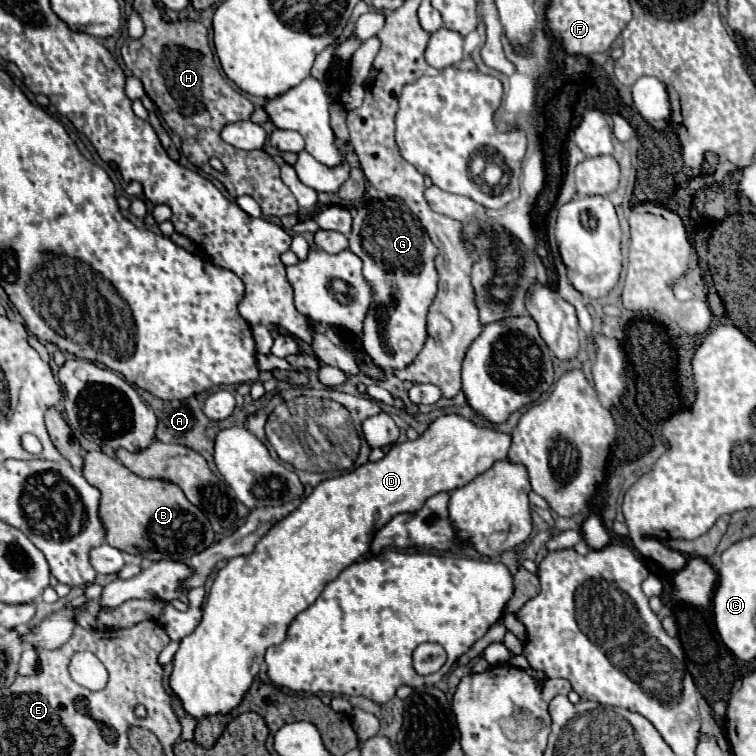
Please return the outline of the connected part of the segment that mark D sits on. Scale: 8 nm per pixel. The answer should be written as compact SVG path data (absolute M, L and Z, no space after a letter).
M448 413L434 419L416 441L394 443L384 459L376 463L368 461L354 471L326 479L314 487L314 491L296 511L276 523L258 541L250 555L232 557L216 575L202 609L202 621L188 637L180 641L172 663L174 669L170 675L170 687L182 701L186 715L192 719L202 719L208 715L228 715L232 709L236 709L256 679L260 665L264 663L266 649L284 641L290 621L318 599L326 583L334 581L348 565L368 555L372 537L394 515L414 513L428 497L440 491L450 493L456 487L464 487L474 477L488 471L494 461L506 459L510 443L512 437L508 433L484 429L458 413Z

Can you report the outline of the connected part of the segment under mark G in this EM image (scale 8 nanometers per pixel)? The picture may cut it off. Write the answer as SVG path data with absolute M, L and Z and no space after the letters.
M378 199L356 209L350 251L364 261L364 275L374 291L362 331L364 351L382 369L406 367L418 355L428 337L426 315L438 285L438 273L434 267L436 247L406 203Z

